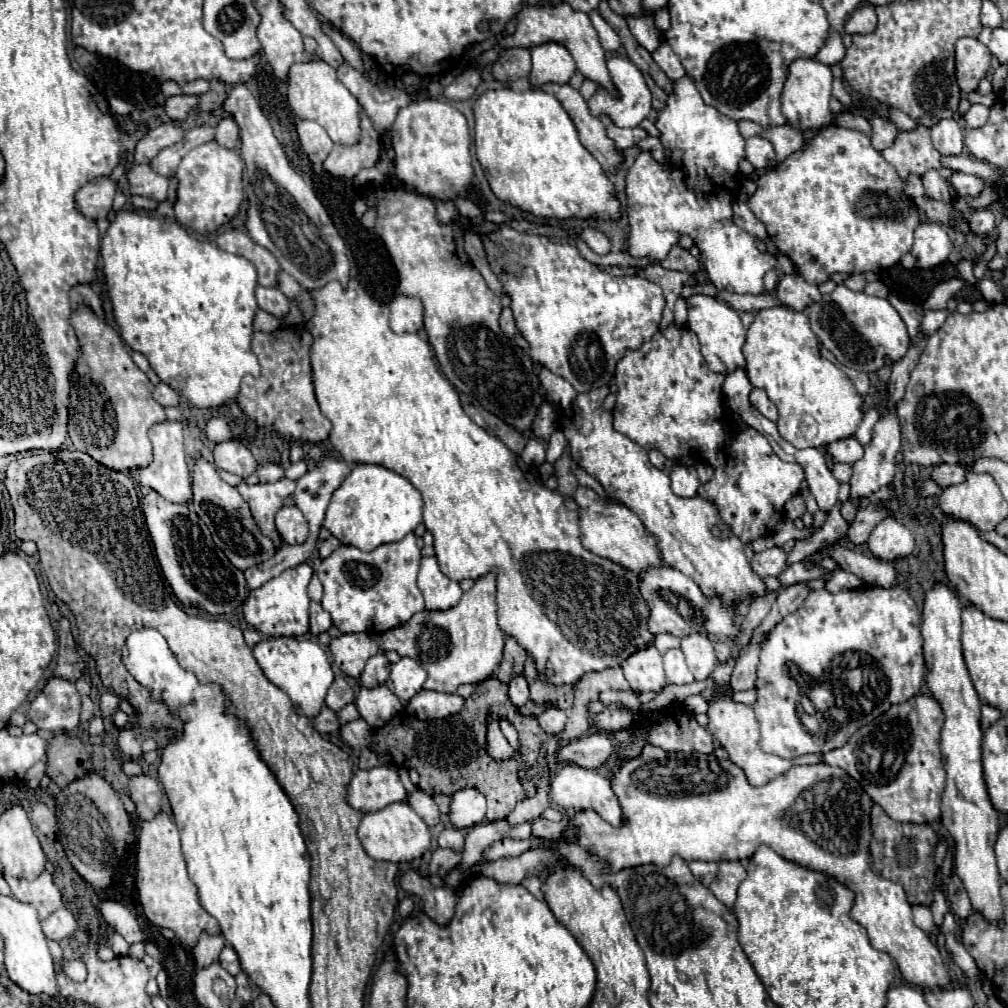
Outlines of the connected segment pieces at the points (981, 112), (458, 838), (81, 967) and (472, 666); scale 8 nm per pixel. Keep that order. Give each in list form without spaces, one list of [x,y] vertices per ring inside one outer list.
[[[972,105],[972,107],[966,111],[964,119],[966,119],[966,127],[968,127],[968,129],[982,127],[982,125],[986,123],[986,119],[988,119],[988,107],[984,107],[984,105]]]
[[[452,827],[452,829],[444,829],[438,835],[438,845],[452,849],[454,853],[464,853],[464,835],[460,829]]]
[[[80,959],[68,961],[68,963],[64,965],[64,973],[66,973],[70,979],[74,979],[74,981],[84,981],[84,979],[88,977],[88,969],[86,969],[84,961],[80,961]]]
[[[490,571],[476,579],[474,587],[466,591],[456,607],[450,607],[446,611],[420,611],[412,615],[412,619],[392,631],[384,631],[378,635],[380,647],[396,651],[400,657],[414,659],[426,673],[424,689],[430,691],[442,691],[442,693],[454,693],[464,683],[478,683],[492,675],[492,671],[502,661],[502,649],[504,649],[504,633],[496,623],[496,571]]]

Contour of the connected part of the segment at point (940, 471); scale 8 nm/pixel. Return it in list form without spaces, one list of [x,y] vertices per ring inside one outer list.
[[[938,465],[934,471],[932,471],[932,479],[936,483],[940,483],[942,487],[952,487],[952,485],[958,485],[966,479],[966,469],[962,465]]]

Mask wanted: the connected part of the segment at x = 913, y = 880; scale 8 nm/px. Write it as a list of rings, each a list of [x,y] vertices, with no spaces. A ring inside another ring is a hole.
[[[872,805],[870,813],[872,823],[872,867],[884,879],[900,883],[908,895],[908,901],[930,905],[932,903],[932,883],[934,883],[934,849],[938,843],[938,835],[930,825],[916,823],[898,823],[890,819],[880,805]]]

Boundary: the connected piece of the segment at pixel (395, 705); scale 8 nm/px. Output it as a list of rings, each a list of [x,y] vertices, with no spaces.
[[[384,685],[376,689],[360,689],[356,697],[356,707],[360,717],[372,729],[384,727],[398,711],[402,711],[400,699]]]

